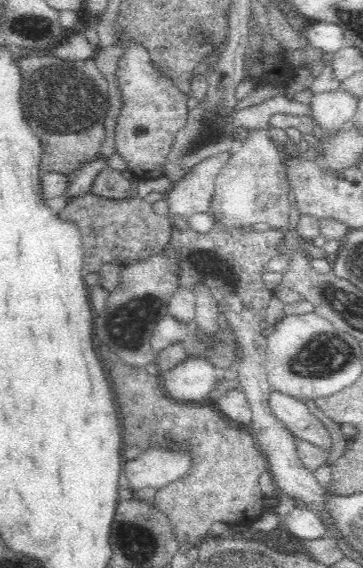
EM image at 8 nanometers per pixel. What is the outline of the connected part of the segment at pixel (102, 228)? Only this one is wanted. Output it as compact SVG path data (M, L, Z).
M89 191L71 197L59 215L63 219L71 219L81 229L85 243L85 275L99 271L103 265L131 267L135 263L141 263L143 259L163 253L163 247L171 237L171 219L157 215L151 209L151 203L147 203L143 197L109 199Z

